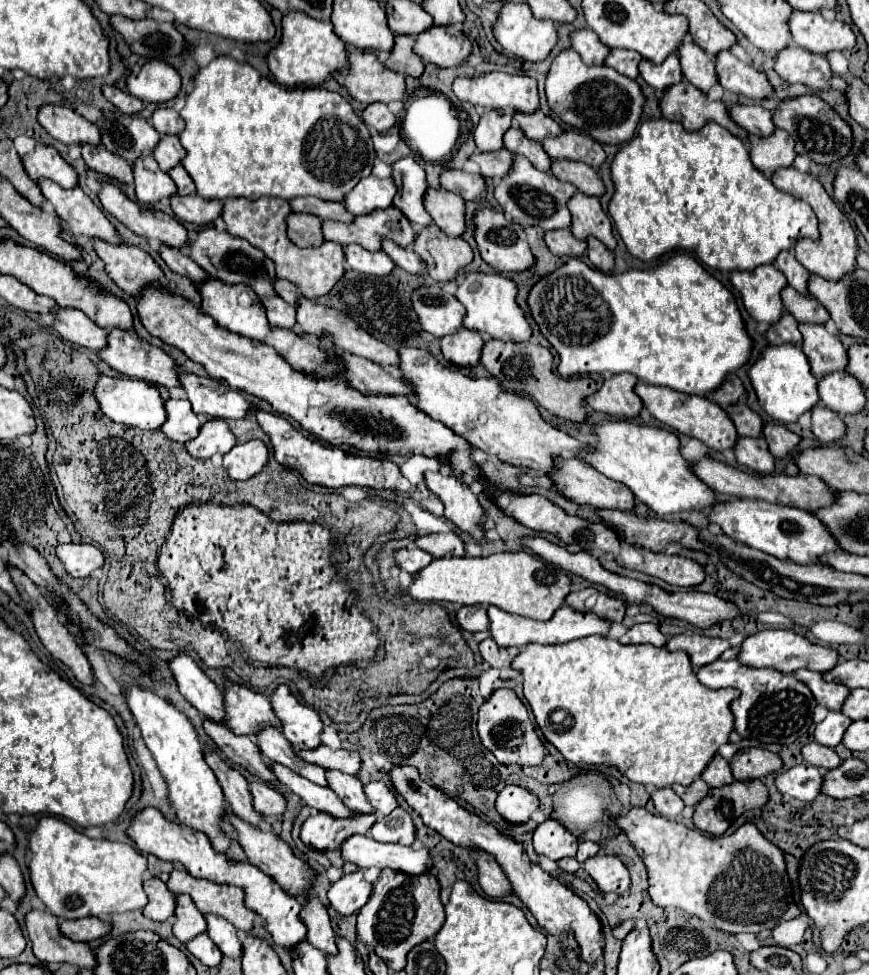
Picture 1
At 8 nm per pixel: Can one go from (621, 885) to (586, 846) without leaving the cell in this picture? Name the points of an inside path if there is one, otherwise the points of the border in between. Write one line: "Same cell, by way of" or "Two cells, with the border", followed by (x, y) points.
Two cells, with the border (582, 864), (585, 863), (587, 859), (595, 857), (595, 855), (598, 855), (602, 852)

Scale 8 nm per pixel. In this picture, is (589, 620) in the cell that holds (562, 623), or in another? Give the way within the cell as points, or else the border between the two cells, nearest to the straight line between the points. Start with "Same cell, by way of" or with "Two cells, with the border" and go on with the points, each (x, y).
Same cell, by way of (568, 629)

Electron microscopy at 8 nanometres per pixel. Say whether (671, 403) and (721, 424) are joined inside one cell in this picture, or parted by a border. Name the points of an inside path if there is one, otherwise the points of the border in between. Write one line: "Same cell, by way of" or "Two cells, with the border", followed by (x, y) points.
Same cell, by way of (665, 412), (672, 414), (704, 423)

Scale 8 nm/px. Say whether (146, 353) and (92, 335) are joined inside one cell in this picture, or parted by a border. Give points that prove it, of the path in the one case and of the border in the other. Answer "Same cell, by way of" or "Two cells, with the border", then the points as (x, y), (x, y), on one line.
Two cells, with the border (98, 352), (101, 351), (101, 349), (108, 347), (108, 336), (110, 330)

